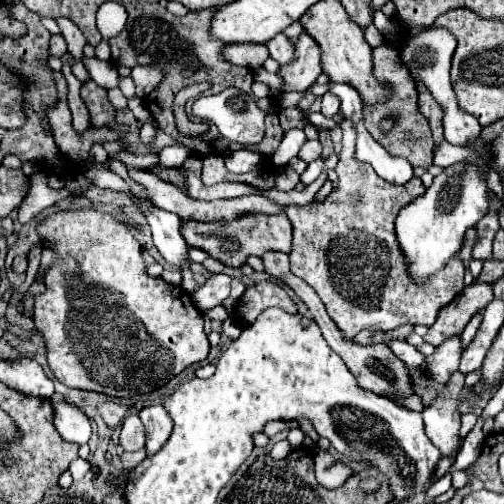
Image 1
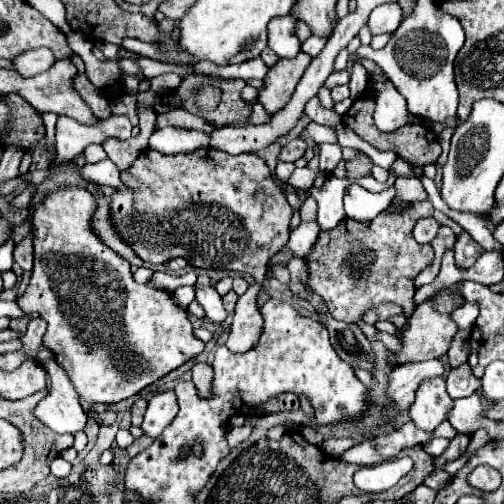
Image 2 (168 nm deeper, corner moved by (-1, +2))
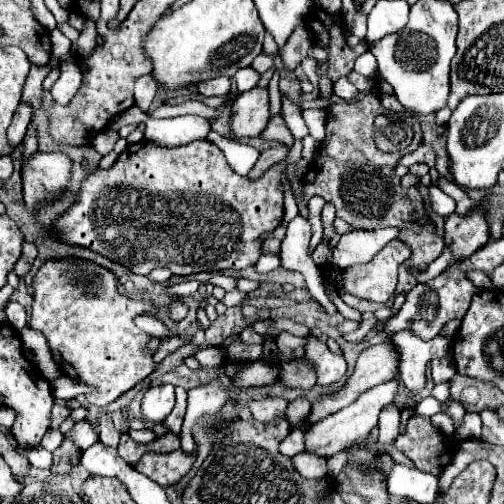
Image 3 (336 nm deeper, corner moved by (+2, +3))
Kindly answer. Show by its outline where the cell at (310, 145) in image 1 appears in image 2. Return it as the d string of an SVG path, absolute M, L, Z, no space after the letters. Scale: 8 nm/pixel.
M293 139L283 145L279 153L279 161L295 161L305 155L305 149L307 149L307 143L303 139Z

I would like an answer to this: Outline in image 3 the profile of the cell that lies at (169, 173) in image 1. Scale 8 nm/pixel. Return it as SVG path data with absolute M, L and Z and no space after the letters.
M140 140L138 144L130 144L116 160L116 164L108 170L96 170L94 174L90 174L82 188L80 194L76 198L76 204L56 222L56 230L58 236L64 242L70 244L78 244L78 246L86 246L92 248L96 252L100 252L102 256L124 264L126 268L130 268L134 274L150 274L154 268L158 266L168 266L172 270L172 274L176 276L188 276L188 274L196 274L196 272L216 272L216 270L226 270L226 268L234 268L234 270L242 270L248 266L254 266L262 254L262 234L272 234L280 224L282 224L282 216L284 216L284 188L282 188L282 174L286 172L286 164L274 164L270 170L266 170L260 178L252 180L248 176L238 176L226 162L224 152L208 142L208 140L196 140L192 144L186 146L178 146L178 148L164 148L158 144L152 144L150 140Z

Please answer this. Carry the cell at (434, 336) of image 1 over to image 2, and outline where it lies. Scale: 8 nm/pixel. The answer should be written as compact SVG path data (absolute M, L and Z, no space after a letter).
M431 301L421 303L415 313L407 319L407 325L403 329L399 329L399 341L401 341L401 349L399 351L389 351L387 361L391 365L403 365L403 363L415 363L415 361L429 361L435 357L441 357L447 353L453 335L457 333L457 325L453 323L451 315L441 315L433 309Z

